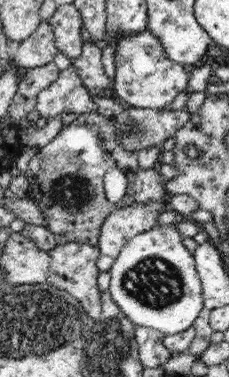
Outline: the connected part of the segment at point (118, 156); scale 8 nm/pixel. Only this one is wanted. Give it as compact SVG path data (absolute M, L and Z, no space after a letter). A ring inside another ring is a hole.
M70 123L63 126L47 145L38 148L26 170L30 192L27 197L39 207L57 245L79 241L97 246L103 221L115 210L133 204L132 185L138 170L138 153L127 152L120 145L120 135L103 142L89 124ZM119 169L127 177L127 192L119 202L109 202L104 193L104 176L108 170Z

